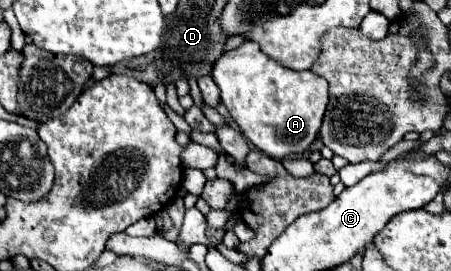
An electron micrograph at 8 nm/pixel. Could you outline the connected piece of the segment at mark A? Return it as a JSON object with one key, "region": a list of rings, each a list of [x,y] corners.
{"region":[[[252,41],[222,53],[212,67],[214,83],[222,91],[222,103],[240,131],[274,159],[302,155],[316,139],[328,107],[328,83],[312,71],[292,71],[278,65]]]}

